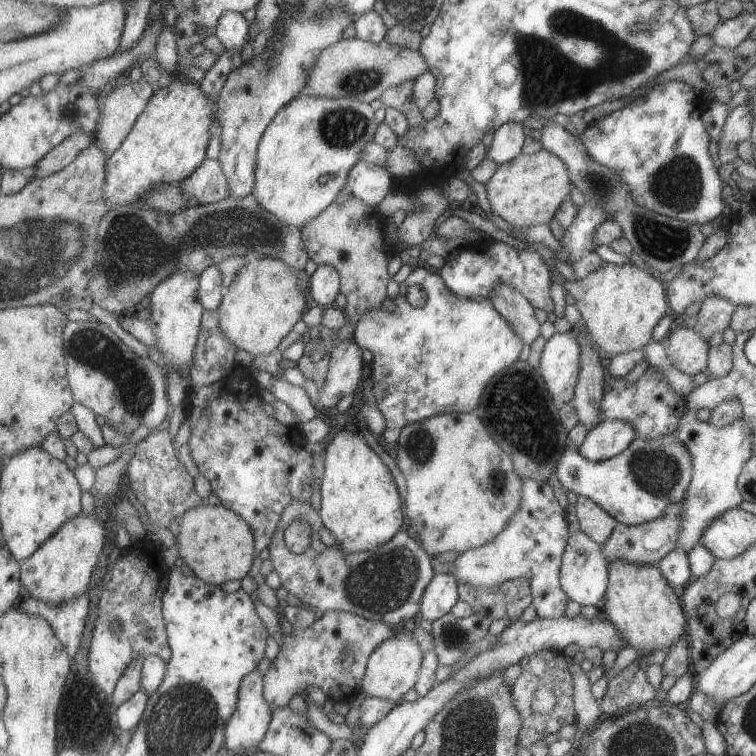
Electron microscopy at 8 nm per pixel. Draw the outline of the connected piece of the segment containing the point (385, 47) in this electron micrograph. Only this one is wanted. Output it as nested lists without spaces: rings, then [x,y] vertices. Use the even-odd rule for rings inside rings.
[[[358,36],[351,39],[342,38],[319,52],[302,94],[344,97],[370,103],[374,99],[380,99],[388,87],[398,86],[406,80],[414,80],[428,70],[425,58],[422,58],[418,51],[390,44],[385,38],[377,43],[362,40]]]

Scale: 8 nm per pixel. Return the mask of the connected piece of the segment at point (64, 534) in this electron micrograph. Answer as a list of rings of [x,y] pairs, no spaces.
[[[80,511],[69,518],[30,558],[20,562],[21,581],[35,598],[50,604],[60,604],[88,593],[91,572],[102,552],[106,532],[93,514]]]

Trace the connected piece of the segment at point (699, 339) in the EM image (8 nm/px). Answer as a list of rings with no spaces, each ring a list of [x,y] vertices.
[[[695,327],[672,329],[663,343],[670,364],[684,374],[700,377],[707,372],[710,344]]]

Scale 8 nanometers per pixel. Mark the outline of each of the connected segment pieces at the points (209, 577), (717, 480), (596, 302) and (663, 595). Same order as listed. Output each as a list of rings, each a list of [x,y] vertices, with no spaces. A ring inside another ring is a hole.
[[[202,505],[186,511],[180,522],[179,535],[175,542],[179,546],[179,562],[186,563],[196,577],[213,585],[221,585],[228,580],[241,580],[249,574],[255,554],[253,532],[246,521],[222,505]]]
[[[688,409],[680,419],[677,439],[689,450],[692,457],[693,475],[683,500],[683,512],[679,525],[677,548],[688,552],[700,542],[706,527],[723,512],[738,507],[743,501],[737,487],[737,480],[747,460],[753,454],[753,434],[746,419],[717,427],[708,421],[701,422],[696,411]]]
[[[604,263],[580,280],[565,279],[563,287],[575,298],[589,335],[607,357],[642,349],[651,342],[652,330],[669,305],[666,285],[632,263]]]
[[[622,559],[609,562],[609,583],[600,614],[611,620],[627,646],[646,651],[647,655],[659,649],[668,652],[675,640],[686,635],[684,607],[658,564],[628,563]]]

